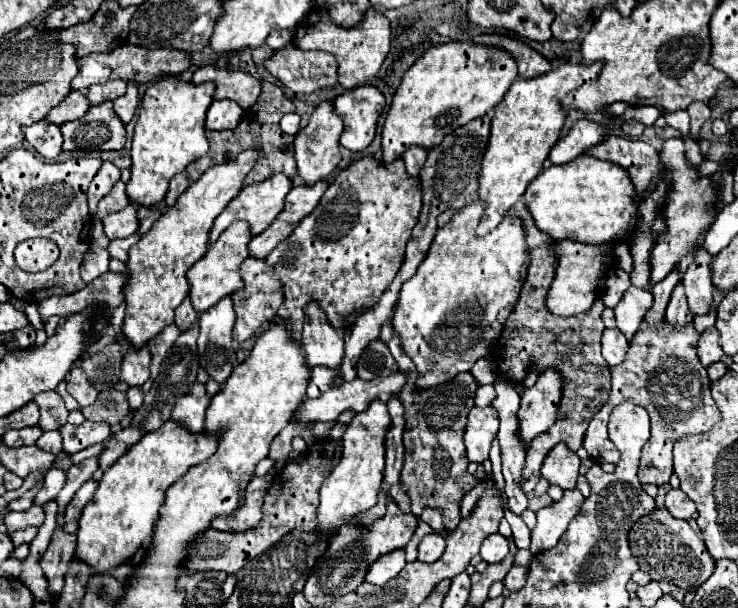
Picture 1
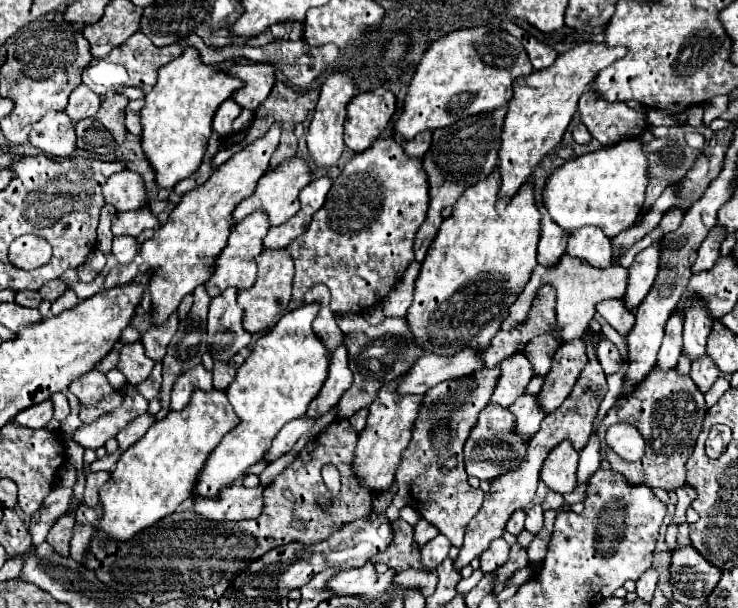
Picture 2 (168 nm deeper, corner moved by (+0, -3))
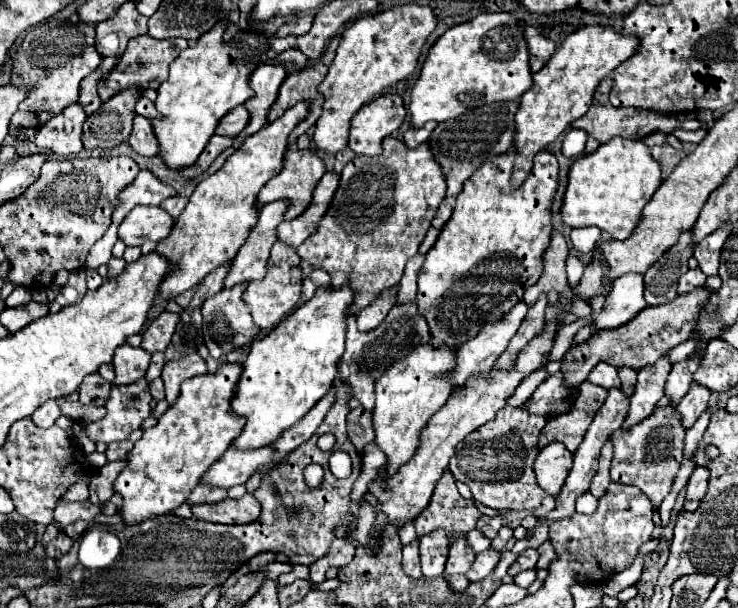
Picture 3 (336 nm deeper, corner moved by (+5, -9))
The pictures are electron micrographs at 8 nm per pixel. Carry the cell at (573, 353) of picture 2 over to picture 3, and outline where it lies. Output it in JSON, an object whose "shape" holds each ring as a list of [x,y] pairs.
{"shape":[[[705,286],[695,288],[685,296],[677,296],[669,304],[643,308],[633,320],[629,320],[621,328],[597,330],[587,342],[573,344],[561,358],[561,372],[565,372],[565,380],[569,380],[573,388],[577,388],[599,362],[609,362],[613,366],[629,366],[633,370],[657,362],[659,356],[669,352],[673,346],[691,338],[693,324],[697,324],[697,312],[701,312],[701,304],[705,304],[705,300],[709,300],[711,294],[713,294],[711,288]]]}

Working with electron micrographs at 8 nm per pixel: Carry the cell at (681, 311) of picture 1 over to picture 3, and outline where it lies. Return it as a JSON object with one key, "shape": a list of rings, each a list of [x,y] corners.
{"shape":[[[661,356],[657,364],[649,364],[649,368],[641,368],[637,372],[637,384],[635,384],[635,394],[631,396],[631,406],[627,420],[623,428],[629,428],[647,416],[651,416],[655,404],[663,398],[665,394],[665,382],[667,374],[671,370],[669,356]]]}

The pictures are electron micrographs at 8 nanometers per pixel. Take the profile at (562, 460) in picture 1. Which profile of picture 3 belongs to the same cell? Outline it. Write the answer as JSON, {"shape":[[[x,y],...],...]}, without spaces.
{"shape":[[[551,442],[539,452],[533,466],[537,474],[537,484],[547,494],[557,498],[565,484],[565,476],[569,476],[571,466],[573,466],[573,454],[561,442]]]}

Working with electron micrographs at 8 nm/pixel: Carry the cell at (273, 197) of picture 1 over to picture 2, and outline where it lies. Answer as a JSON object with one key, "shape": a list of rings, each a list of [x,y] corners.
{"shape":[[[294,156],[294,158],[284,160],[284,162],[278,164],[272,172],[266,172],[266,174],[260,178],[260,182],[258,182],[258,186],[256,186],[256,192],[254,192],[250,198],[246,198],[246,200],[242,200],[242,202],[238,204],[238,208],[234,210],[234,220],[240,222],[240,220],[244,220],[248,214],[252,214],[254,210],[266,210],[272,226],[278,226],[278,224],[286,222],[288,218],[292,218],[292,216],[300,210],[298,194],[300,194],[300,190],[302,190],[310,180],[312,180],[312,170],[310,170],[310,166],[308,166],[308,162],[306,162],[304,158]]]}

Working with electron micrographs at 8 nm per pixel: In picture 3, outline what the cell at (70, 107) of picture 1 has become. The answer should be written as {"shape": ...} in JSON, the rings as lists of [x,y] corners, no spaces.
{"shape":[[[117,58],[101,60],[101,66],[81,82],[81,92],[79,92],[77,104],[81,104],[81,106],[85,108],[85,114],[87,114],[87,116],[91,116],[91,114],[101,106],[101,100],[99,100],[99,96],[97,96],[97,82],[107,76],[107,72],[113,68],[115,60],[117,60]]]}

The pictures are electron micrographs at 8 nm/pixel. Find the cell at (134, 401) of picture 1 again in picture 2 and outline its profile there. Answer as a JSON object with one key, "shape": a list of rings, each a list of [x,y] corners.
{"shape":[[[158,362],[154,366],[152,374],[142,384],[138,384],[136,388],[138,388],[140,394],[144,394],[148,400],[152,400],[152,398],[156,398],[160,394],[160,386],[162,386],[162,362]]]}

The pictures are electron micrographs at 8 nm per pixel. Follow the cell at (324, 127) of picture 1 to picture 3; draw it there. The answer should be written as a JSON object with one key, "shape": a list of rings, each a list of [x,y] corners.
{"shape":[[[397,6],[379,14],[369,14],[355,20],[341,36],[335,60],[329,66],[329,74],[319,84],[323,94],[323,114],[315,124],[313,142],[319,150],[337,154],[347,146],[349,120],[363,106],[369,104],[379,92],[391,84],[405,80],[413,74],[421,48],[427,36],[435,28],[435,16],[429,6]]]}

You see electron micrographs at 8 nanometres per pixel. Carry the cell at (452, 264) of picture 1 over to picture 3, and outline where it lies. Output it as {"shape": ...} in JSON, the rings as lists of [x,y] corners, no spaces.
{"shape":[[[515,152],[493,156],[465,182],[461,196],[457,196],[455,200],[451,218],[441,228],[435,246],[427,252],[423,268],[419,270],[417,310],[421,312],[421,316],[425,316],[429,324],[431,344],[435,348],[441,344],[459,346],[465,340],[477,336],[477,332],[487,322],[495,324],[495,320],[501,320],[501,316],[509,312],[509,308],[523,300],[525,288],[533,286],[543,272],[541,254],[549,246],[553,230],[549,206],[557,190],[559,164],[551,152],[539,152],[533,160],[533,168],[527,180],[517,190],[511,190],[509,176],[513,168],[513,158]]]}

